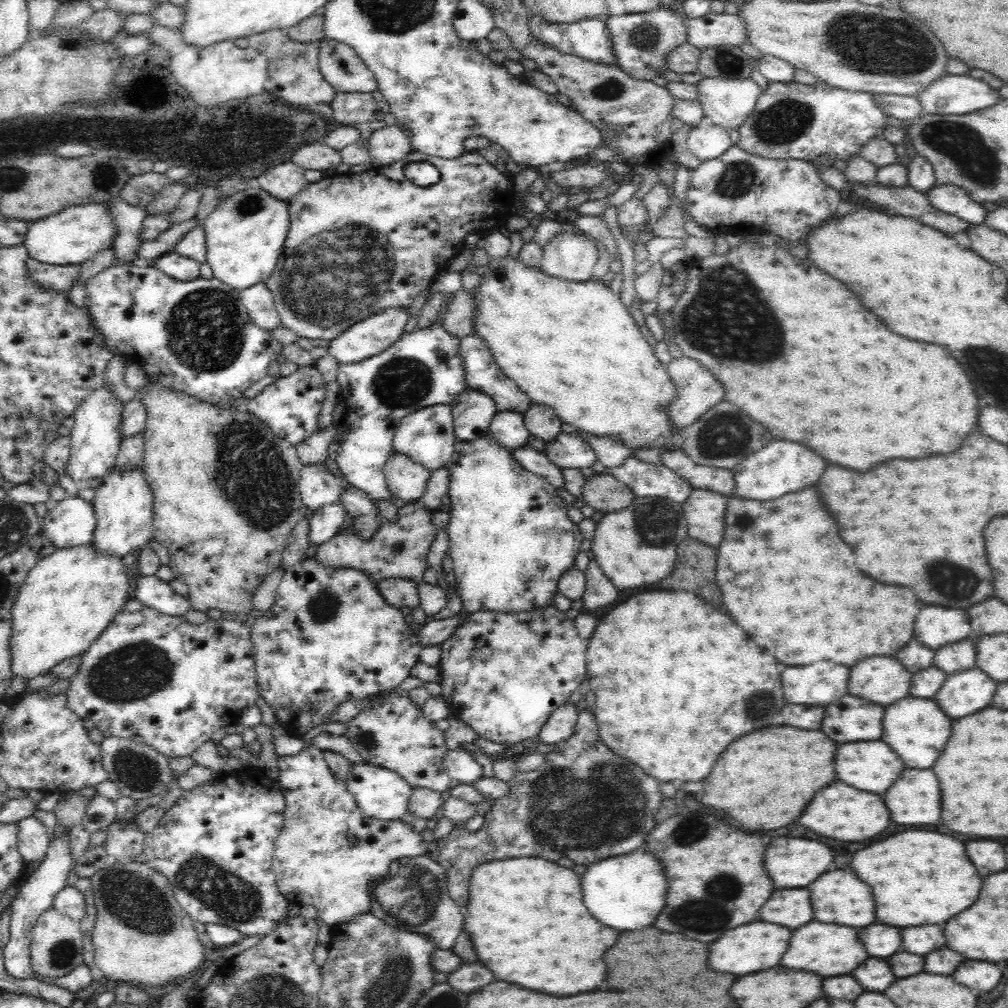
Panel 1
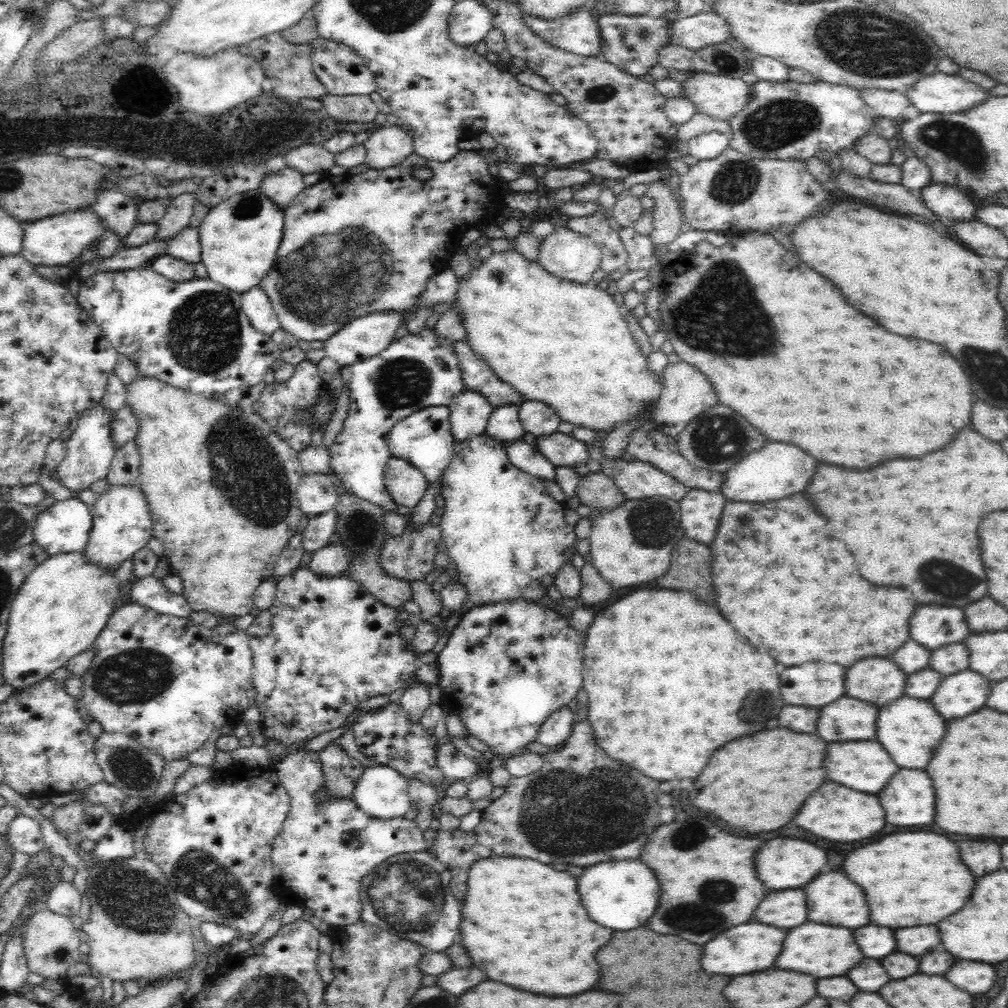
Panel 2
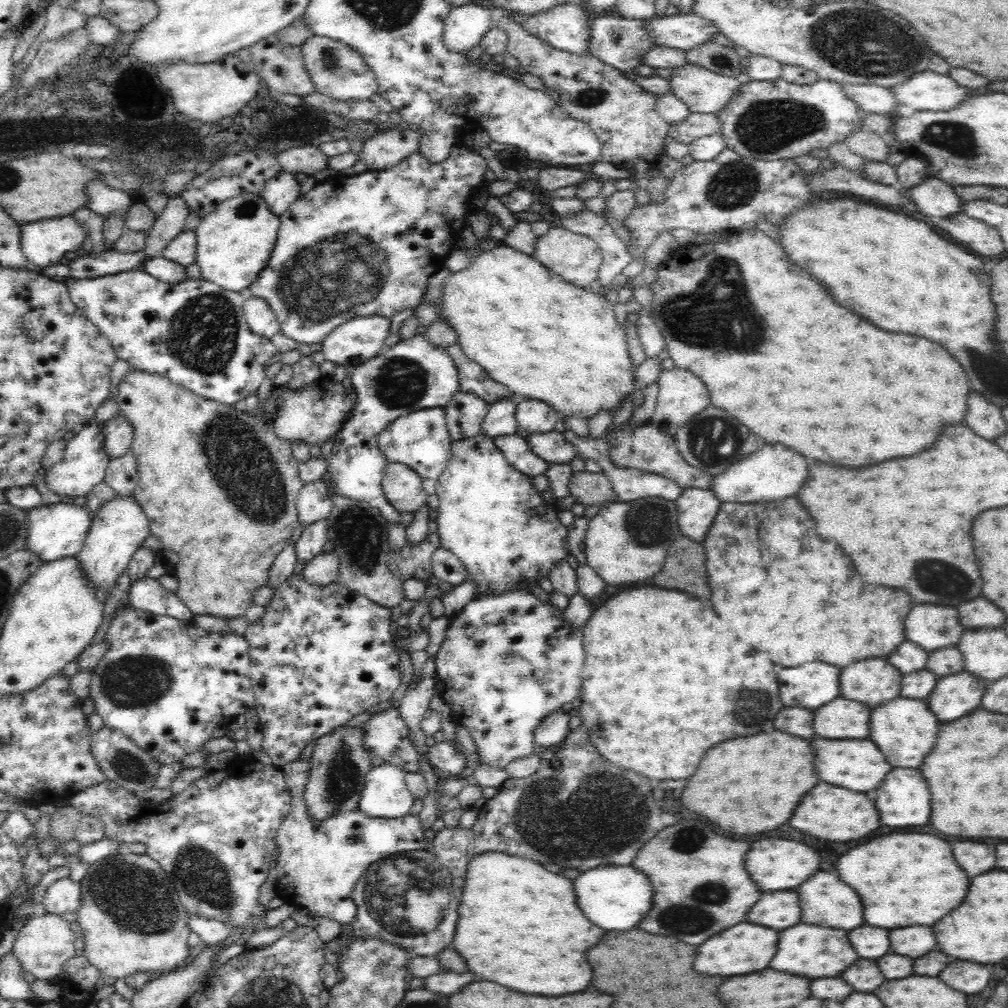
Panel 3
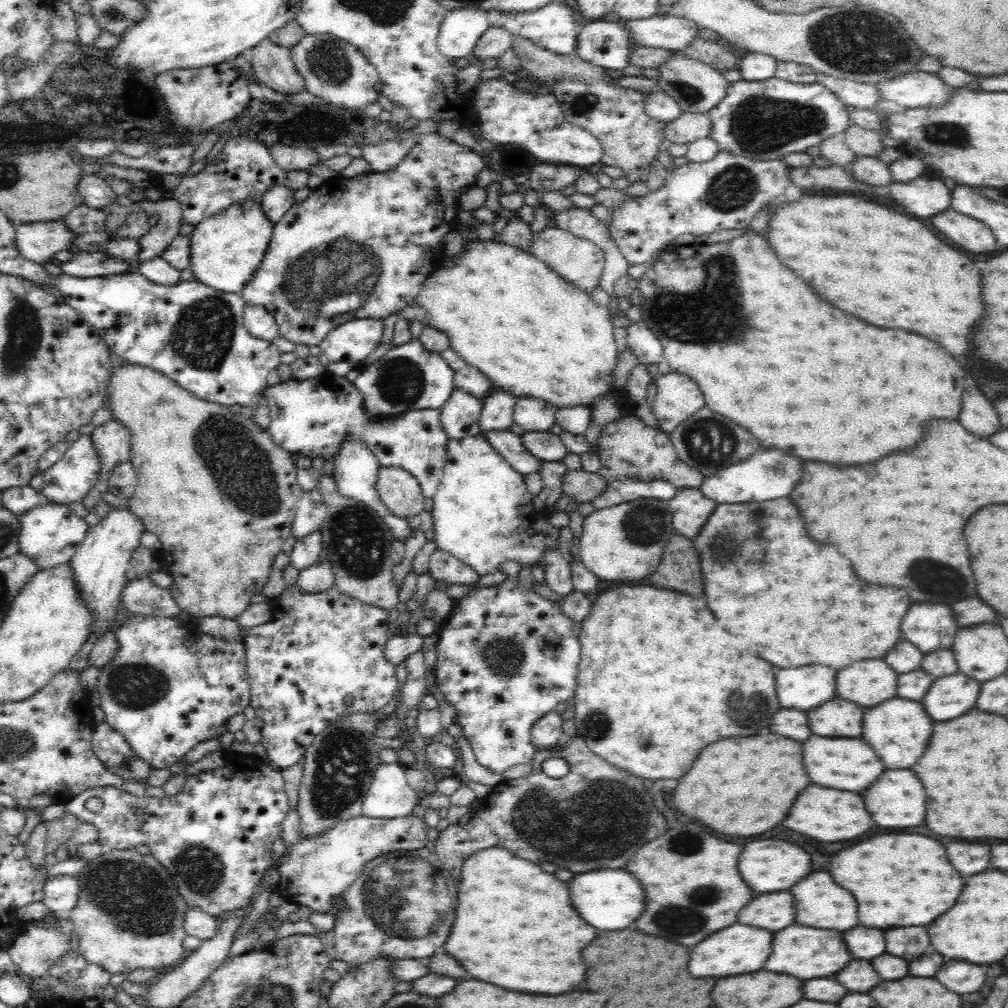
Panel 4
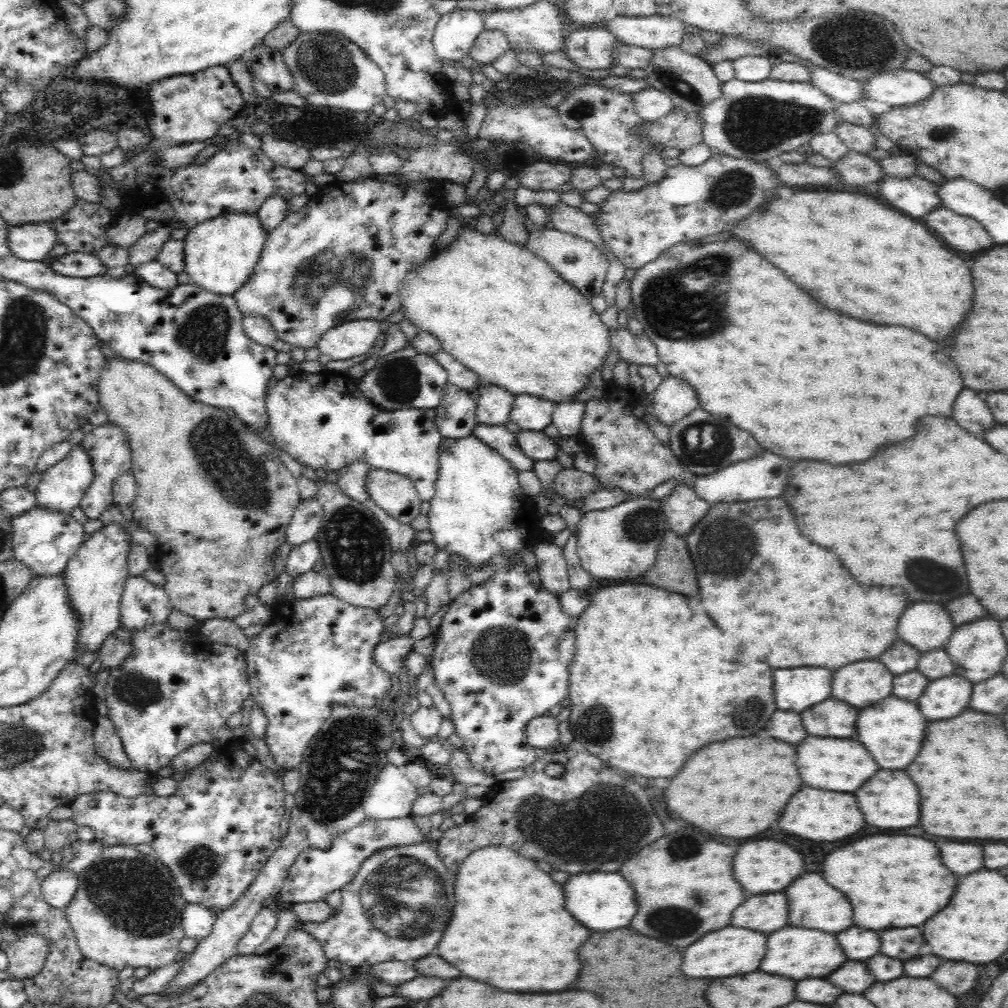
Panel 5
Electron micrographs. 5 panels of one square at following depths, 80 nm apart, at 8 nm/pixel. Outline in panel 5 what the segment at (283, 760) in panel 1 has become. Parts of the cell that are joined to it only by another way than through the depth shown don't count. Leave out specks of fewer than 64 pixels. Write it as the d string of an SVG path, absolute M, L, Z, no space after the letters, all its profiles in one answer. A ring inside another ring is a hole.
M429 791L419 794L412 802L408 817L390 820L366 819L348 832L336 835L328 849L307 848L296 857L294 866L290 868L288 878L283 882L278 896L279 903L290 906L300 903L324 901L326 896L341 888L356 877L364 860L372 856L376 850L386 846L404 846L422 842L422 835L414 823L414 817L430 816L440 811L440 798Z

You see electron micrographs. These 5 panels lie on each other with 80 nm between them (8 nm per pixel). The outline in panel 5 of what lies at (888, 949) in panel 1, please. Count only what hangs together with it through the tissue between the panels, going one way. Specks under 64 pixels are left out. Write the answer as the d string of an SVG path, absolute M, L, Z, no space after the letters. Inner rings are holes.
M848 928L838 934L838 944L848 960L866 960L880 950L880 940L876 932L862 928Z

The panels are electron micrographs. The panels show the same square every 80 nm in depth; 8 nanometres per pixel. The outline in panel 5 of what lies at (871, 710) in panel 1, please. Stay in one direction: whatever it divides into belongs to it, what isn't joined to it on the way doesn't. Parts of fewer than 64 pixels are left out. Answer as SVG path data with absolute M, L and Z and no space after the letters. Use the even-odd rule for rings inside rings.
M828 698L798 715L802 716L802 724L810 736L850 738L856 732L858 710L842 700Z

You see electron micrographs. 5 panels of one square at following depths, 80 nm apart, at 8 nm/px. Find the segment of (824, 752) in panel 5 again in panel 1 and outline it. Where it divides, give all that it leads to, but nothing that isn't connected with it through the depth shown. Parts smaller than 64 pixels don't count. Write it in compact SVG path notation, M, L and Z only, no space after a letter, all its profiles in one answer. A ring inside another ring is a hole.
M872 740L872 742L860 742L860 744L838 744L834 768L836 768L836 778L842 780L844 784L852 788L860 788L864 792L882 794L904 770L904 764L888 748L888 744L884 744L882 740Z

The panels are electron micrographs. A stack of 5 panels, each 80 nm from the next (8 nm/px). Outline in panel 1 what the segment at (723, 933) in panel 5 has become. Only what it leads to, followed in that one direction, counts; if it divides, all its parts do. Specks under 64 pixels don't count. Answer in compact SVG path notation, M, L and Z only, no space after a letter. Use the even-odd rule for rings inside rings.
M750 922L744 926L738 926L730 932L724 932L712 946L710 946L710 958L708 966L716 972L730 972L730 974L752 974L766 968L772 968L780 962L782 954L788 948L790 928L778 926L778 924L766 924L766 922Z

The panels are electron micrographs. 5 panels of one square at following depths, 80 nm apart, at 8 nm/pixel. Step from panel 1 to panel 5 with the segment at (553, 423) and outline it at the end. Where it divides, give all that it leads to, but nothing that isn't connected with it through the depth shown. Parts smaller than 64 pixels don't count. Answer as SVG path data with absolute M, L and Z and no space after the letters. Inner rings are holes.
M528 394L513 395L509 420L518 424L522 431L542 431L543 428L551 424L554 407L555 402L538 396Z

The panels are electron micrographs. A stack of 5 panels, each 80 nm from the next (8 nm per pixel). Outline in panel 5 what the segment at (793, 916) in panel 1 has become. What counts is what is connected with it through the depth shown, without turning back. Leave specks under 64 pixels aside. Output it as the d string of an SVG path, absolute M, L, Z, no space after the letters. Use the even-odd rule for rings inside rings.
M782 892L764 894L764 896L750 896L746 902L732 912L730 924L736 928L752 928L756 932L770 934L786 926L786 896Z

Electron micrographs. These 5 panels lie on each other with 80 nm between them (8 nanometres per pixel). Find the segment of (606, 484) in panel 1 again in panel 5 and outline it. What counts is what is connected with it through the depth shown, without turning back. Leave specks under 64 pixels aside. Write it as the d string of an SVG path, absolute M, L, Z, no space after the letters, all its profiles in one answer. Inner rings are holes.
M574 466L563 468L554 476L552 492L566 500L576 500L600 490L599 482L594 475L579 471Z

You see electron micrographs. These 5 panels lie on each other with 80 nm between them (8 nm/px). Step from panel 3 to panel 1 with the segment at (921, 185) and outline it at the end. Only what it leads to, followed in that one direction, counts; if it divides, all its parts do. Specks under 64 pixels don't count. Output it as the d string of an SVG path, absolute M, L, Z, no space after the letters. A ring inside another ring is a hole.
M935 184L924 193L934 208L946 214L958 217L968 224L984 222L986 209L981 206L981 203L972 200L966 191L956 185Z

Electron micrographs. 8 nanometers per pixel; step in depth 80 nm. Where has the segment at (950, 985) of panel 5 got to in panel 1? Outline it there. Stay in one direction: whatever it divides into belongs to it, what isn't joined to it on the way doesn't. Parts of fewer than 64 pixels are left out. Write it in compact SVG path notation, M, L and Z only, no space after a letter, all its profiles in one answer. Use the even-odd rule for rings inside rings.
M964 960L956 972L952 972L952 978L958 984L964 984L968 988L990 992L1000 980L1000 970L996 964L988 962L976 962L976 960Z

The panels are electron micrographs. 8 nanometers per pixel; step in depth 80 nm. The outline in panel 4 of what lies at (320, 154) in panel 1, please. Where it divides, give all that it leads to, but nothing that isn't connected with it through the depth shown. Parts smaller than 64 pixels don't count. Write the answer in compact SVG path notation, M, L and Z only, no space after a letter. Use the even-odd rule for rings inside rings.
M270 144L266 146L272 158L280 168L288 171L306 171L316 162L323 162L318 155L308 147L286 146L285 144Z

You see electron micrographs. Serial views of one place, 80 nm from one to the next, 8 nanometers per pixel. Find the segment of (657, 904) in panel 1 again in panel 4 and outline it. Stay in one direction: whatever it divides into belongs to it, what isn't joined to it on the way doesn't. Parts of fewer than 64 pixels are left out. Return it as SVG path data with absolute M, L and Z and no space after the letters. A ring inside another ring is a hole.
M624 868L584 872L574 876L568 882L568 886L570 886L570 900L574 910L582 916L582 920L590 922L590 926L598 930L626 929L644 910L644 889L640 888L640 884L636 884L634 876L630 876Z

